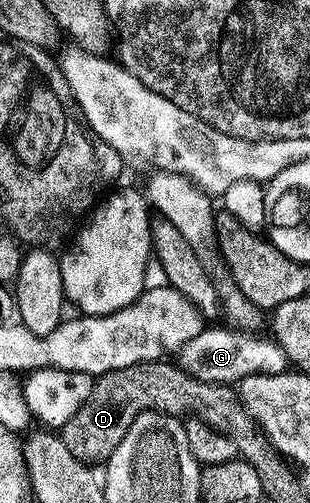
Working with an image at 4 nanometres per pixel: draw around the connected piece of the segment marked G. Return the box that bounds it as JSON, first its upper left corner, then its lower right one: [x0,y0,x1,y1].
[177,326,288,384]

